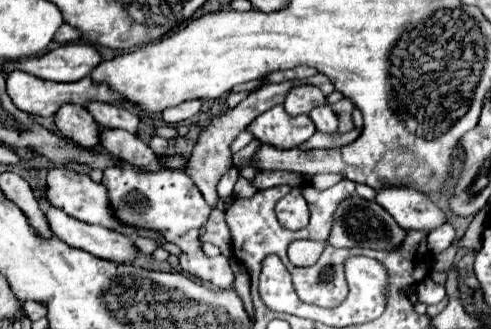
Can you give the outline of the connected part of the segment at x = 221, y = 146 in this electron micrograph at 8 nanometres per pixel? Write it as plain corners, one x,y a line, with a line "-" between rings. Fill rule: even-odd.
297,80
295,82
283,82
283,84
263,84
259,90
251,92
243,102
239,102
233,110
227,110
225,114
213,118
199,134
199,140
197,144
193,146
193,154
191,154
191,160
189,160
189,168
187,168
187,174
191,176
191,180
197,184
197,188
201,190
205,202
209,206
215,206
219,202
219,196
217,196
217,182
219,178
231,168
231,142
237,138
237,134
241,130
245,130
249,126
249,122
253,122
261,112
269,110
271,106
277,106
277,104
283,104
285,100
285,94
289,92
289,88
293,84
299,84

